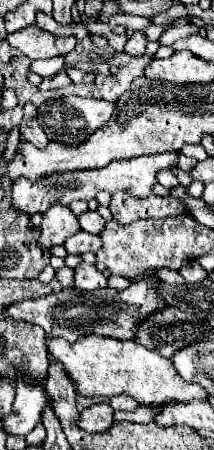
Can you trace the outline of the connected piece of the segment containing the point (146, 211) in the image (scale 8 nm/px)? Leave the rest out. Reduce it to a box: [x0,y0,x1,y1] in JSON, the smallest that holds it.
[109,191,187,223]

